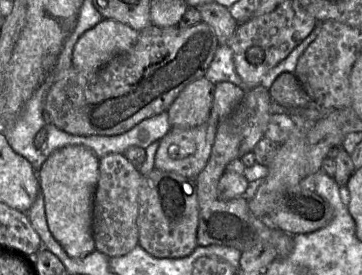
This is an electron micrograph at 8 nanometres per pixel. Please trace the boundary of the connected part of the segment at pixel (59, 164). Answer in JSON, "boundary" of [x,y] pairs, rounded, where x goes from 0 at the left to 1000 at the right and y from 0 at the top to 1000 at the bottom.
{"boundary":[[[193,527],[144,553],[105,615],[135,836],[193,931],[227,938],[260,909],[254,764],[273,651],[273,578],[227,527]]]}

